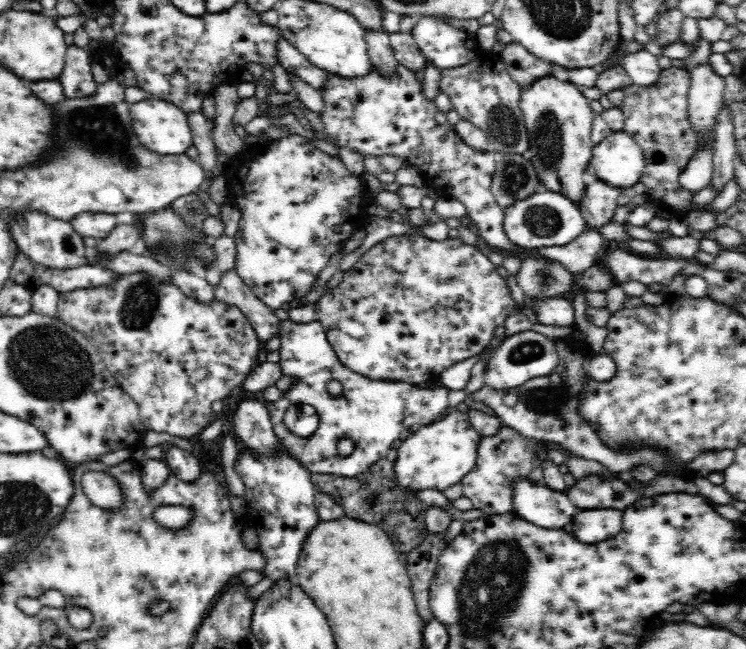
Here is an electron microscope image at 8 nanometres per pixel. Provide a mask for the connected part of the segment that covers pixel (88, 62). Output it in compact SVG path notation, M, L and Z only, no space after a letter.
M68 46L66 50L66 66L60 74L58 82L64 88L66 98L86 98L96 94L98 84L94 82L94 56L90 56L84 48Z

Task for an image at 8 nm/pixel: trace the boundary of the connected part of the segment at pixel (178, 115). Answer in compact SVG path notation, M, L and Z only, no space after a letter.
M160 98L140 100L140 102L130 104L130 116L132 116L134 132L138 134L140 142L154 154L160 154L160 156L184 154L186 148L192 146L192 132L190 132L190 124L188 124L188 116L174 102L166 102Z

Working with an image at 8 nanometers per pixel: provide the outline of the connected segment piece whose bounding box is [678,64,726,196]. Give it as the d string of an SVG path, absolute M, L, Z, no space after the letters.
M708 64L694 68L690 72L690 90L688 90L688 120L692 130L698 136L698 148L696 152L690 156L686 168L682 170L682 174L678 176L680 186L684 188L684 192L690 192L692 196L700 194L704 188L710 186L712 174L714 174L714 144L716 144L716 124L718 124L718 114L722 110L722 106L726 104L724 100L724 90L726 90L726 82L722 76L718 76L714 70L710 70Z

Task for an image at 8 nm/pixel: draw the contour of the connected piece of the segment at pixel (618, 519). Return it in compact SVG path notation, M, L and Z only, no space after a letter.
M618 508L612 510L584 510L574 518L574 536L580 542L600 542L618 536L624 528L624 512Z

